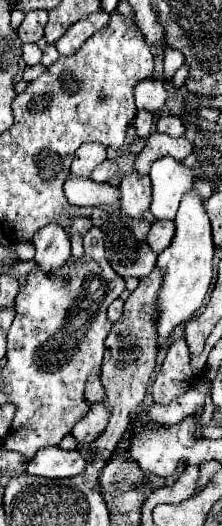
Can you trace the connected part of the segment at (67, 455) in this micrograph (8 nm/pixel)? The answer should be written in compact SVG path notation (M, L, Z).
M47 446L37 452L33 462L27 464L27 474L45 478L73 478L85 470L85 458L79 450L63 450Z

